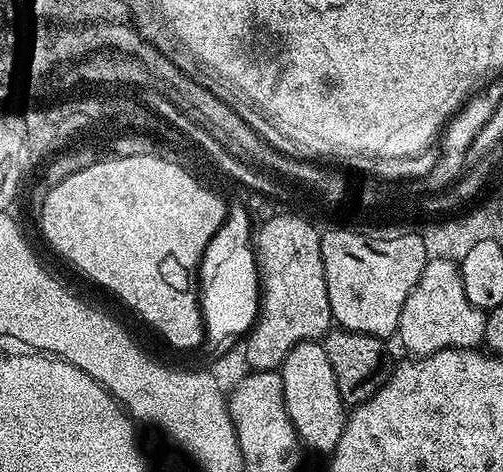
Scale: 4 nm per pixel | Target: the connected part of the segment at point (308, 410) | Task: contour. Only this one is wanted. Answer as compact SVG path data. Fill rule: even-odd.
M306 340L293 346L293 350L289 350L283 360L281 375L287 416L300 441L315 452L334 452L339 446L343 427L347 424L348 413L341 398L341 390L337 390L337 374L333 374L329 354L322 343L319 340Z

